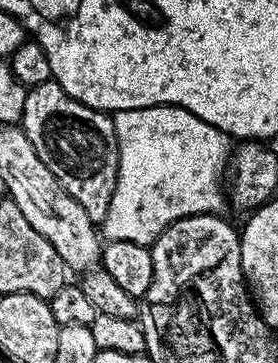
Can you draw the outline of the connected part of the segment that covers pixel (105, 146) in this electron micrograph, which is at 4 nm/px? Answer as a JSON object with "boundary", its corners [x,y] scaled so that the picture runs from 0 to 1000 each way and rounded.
{"boundary":[[[194,218],[165,220],[147,237],[108,245],[90,270],[90,303],[76,333],[83,366],[119,391],[119,413],[133,413],[133,435],[176,457],[191,490],[219,501],[277,559],[320,590],[320,601],[367,612],[392,579],[392,556],[406,545],[406,523],[428,488],[428,394],[414,377],[414,333],[381,309],[277,281]]]}

